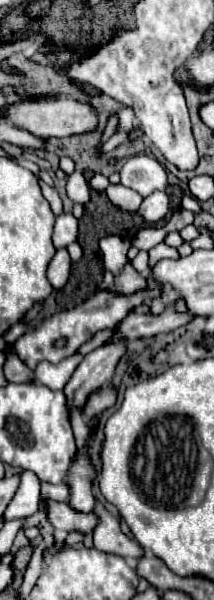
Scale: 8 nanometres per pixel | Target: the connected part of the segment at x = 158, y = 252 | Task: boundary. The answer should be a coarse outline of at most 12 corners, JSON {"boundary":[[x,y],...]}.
{"boundary":[[164,244],[150,248],[148,268],[162,258],[180,258],[178,250]]}

